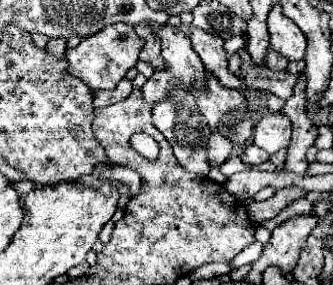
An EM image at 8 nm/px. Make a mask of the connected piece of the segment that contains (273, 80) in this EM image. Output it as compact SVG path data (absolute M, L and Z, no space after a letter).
M240 50L240 56L242 56L240 78L250 88L256 88L256 90L262 90L262 92L272 92L282 100L288 100L292 96L292 90L294 90L294 84L300 78L300 72L296 72L296 74L292 74L288 70L274 72L270 68L252 66L252 60L248 58L248 52L244 52L244 50Z

